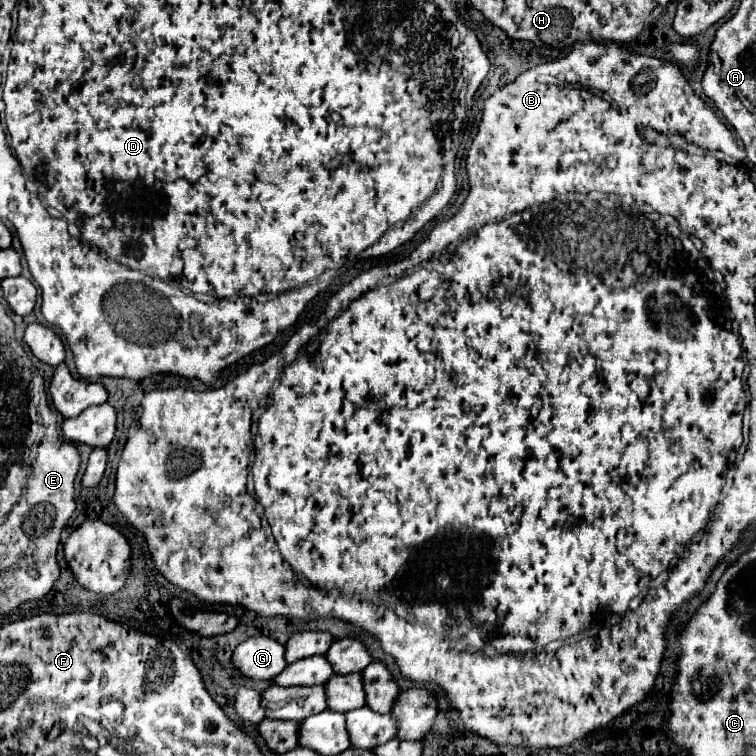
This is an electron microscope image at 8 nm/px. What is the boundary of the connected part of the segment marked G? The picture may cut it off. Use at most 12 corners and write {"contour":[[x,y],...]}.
{"contour":[[272,636],[236,646],[232,662],[252,680],[274,680],[286,668]]}

